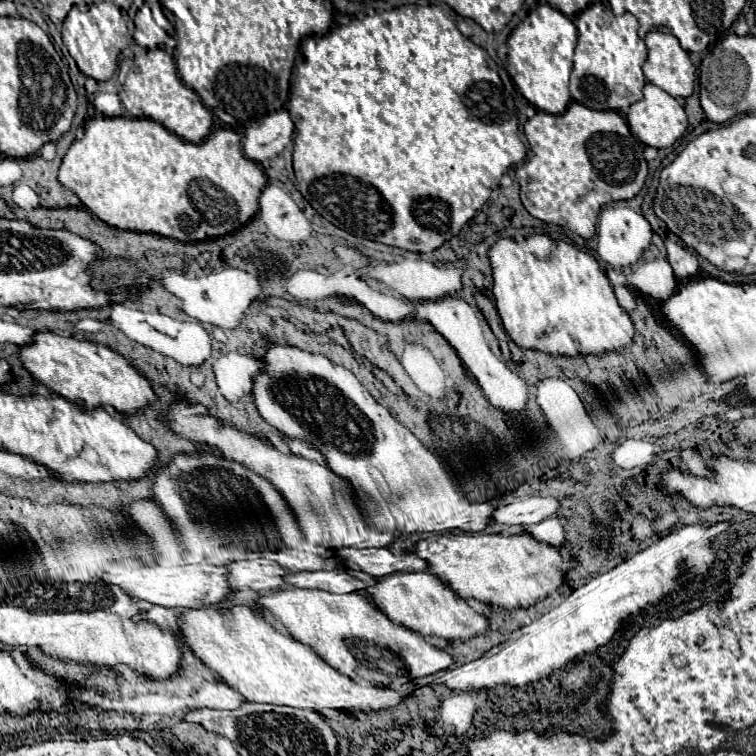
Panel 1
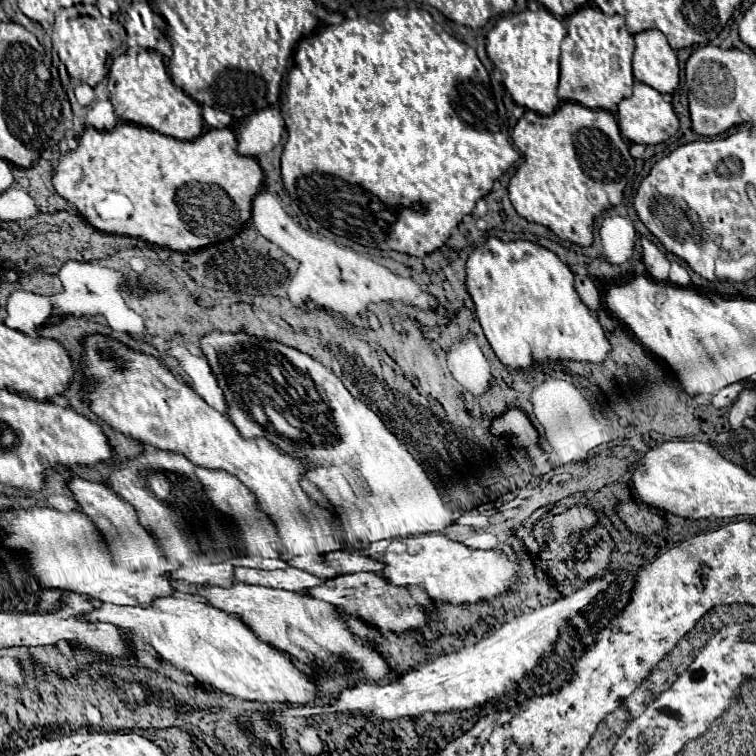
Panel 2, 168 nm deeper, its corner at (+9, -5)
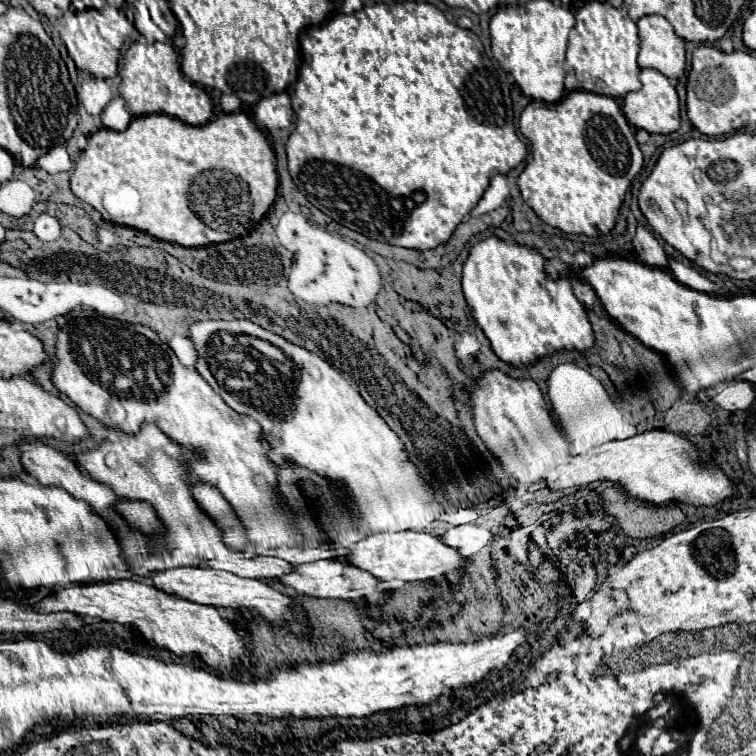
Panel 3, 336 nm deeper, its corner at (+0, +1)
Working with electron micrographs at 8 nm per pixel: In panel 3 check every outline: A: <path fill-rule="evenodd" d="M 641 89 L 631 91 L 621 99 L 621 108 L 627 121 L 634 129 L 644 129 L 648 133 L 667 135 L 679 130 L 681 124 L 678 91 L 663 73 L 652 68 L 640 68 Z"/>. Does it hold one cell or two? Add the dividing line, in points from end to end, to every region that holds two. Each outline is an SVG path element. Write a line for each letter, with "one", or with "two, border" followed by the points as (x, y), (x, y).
A: one

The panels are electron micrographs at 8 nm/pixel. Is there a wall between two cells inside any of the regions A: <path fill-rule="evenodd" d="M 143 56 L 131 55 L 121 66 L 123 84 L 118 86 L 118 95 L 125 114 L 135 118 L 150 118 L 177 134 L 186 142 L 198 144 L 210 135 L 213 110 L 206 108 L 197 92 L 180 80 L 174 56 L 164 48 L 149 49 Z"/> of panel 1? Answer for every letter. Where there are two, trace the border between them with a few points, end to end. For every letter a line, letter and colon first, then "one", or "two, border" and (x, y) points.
A: one

